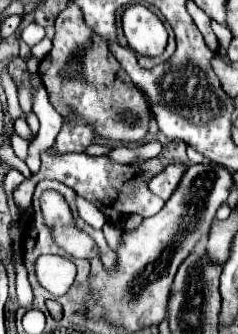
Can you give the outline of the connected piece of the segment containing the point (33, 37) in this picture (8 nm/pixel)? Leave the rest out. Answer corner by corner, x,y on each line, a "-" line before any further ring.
28,24
28,26
22,30
22,40
24,40
28,46
38,44
42,38
44,38
44,28
42,28
40,24

